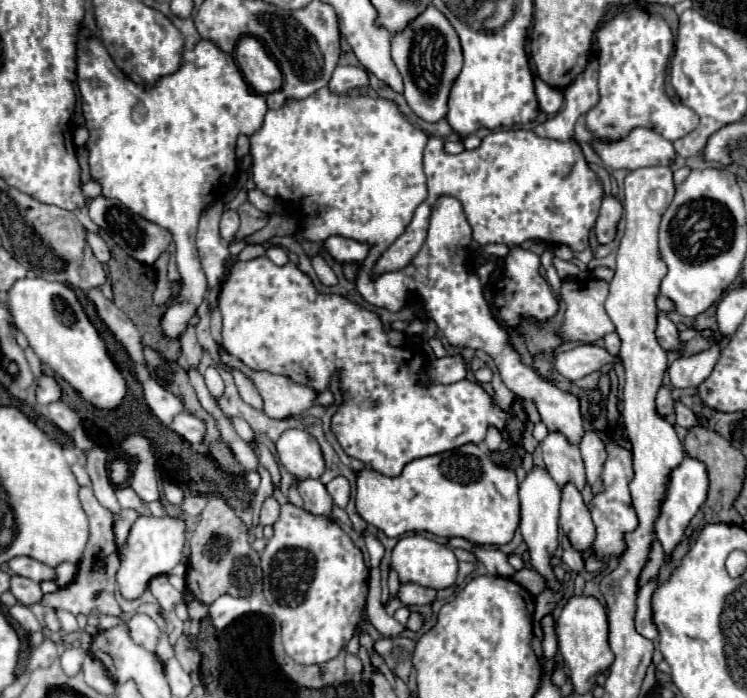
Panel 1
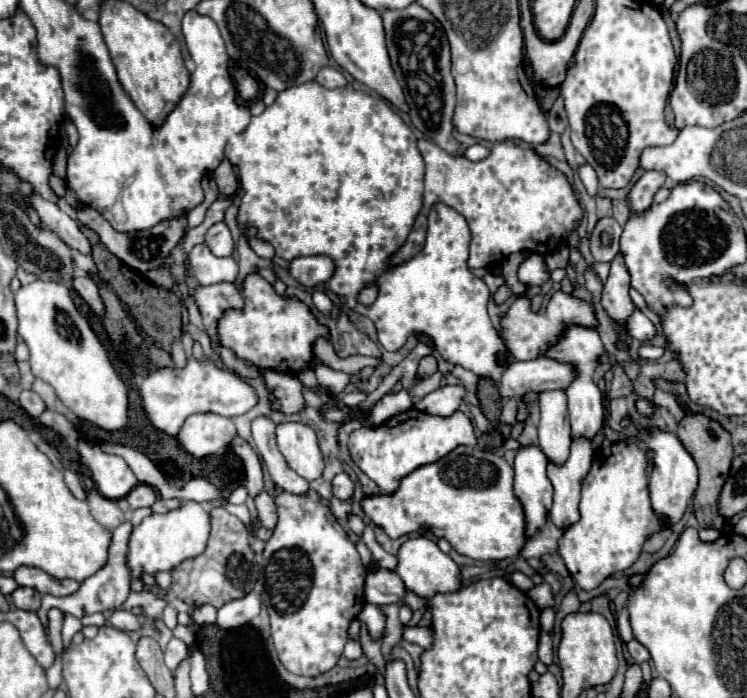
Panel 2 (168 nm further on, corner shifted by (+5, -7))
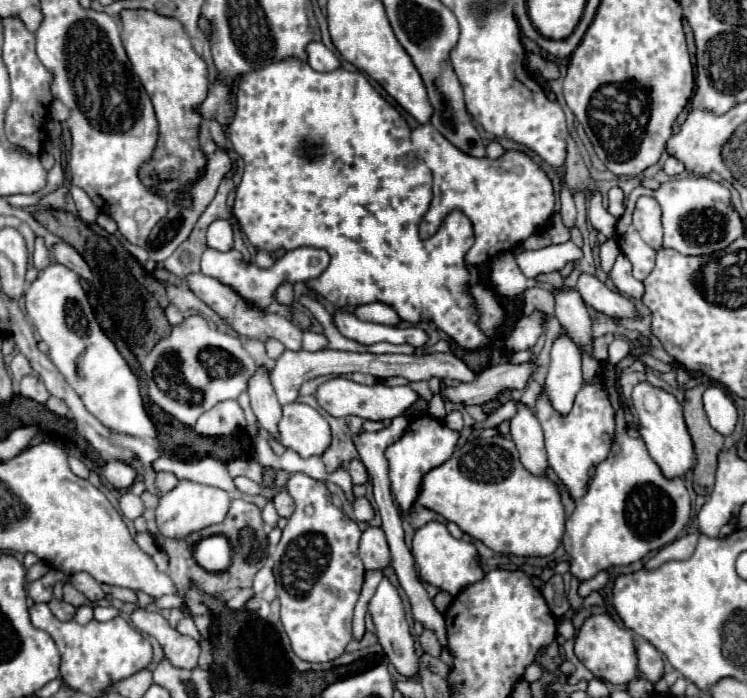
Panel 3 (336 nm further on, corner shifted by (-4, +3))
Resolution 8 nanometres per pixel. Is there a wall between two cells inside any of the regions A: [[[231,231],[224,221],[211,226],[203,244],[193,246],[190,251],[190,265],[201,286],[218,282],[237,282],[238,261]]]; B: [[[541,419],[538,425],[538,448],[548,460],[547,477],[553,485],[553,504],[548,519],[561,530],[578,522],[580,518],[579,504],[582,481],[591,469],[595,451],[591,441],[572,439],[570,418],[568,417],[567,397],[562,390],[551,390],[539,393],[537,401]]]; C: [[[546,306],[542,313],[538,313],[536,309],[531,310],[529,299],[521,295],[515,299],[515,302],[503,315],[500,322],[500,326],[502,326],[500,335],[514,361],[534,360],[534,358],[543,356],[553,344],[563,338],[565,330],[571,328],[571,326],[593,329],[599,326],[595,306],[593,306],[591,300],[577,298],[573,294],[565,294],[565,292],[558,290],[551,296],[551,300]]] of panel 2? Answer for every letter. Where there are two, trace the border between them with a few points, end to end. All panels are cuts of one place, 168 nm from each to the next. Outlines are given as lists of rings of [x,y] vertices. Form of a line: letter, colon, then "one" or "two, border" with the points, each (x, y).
A: two, border (204, 242), (216, 255), (234, 256)
B: two, border (572, 439), (566, 460), (560, 465), (548, 463)
C: one

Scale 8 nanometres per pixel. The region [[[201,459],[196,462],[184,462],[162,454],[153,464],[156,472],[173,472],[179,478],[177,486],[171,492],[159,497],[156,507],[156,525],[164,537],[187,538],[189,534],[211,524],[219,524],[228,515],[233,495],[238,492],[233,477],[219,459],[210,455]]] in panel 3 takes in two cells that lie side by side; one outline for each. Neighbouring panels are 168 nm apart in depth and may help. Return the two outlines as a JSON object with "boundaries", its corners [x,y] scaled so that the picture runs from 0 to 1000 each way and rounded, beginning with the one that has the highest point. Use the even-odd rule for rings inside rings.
{"boundaries":[[[[217,650],[214,658],[209,658],[205,670],[209,676],[232,676],[240,688],[257,688],[300,701],[311,709],[319,705],[301,665],[281,652],[269,658],[262,662],[246,662]]],[[[240,688],[229,705],[213,712],[207,732],[209,752],[220,769],[250,771],[258,762],[301,745],[312,715],[313,711],[300,701],[257,691],[257,688]]]]}

